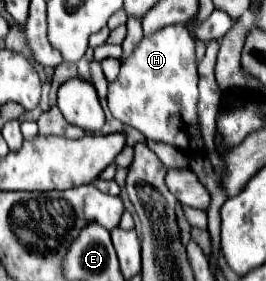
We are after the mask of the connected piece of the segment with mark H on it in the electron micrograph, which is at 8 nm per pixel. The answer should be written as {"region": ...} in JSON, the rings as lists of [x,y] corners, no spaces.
{"region":[[[169,25],[141,39],[133,55],[121,63],[117,81],[109,83],[109,111],[115,119],[139,129],[147,139],[169,143],[181,151],[203,151],[197,121],[195,41],[185,25]]]}

